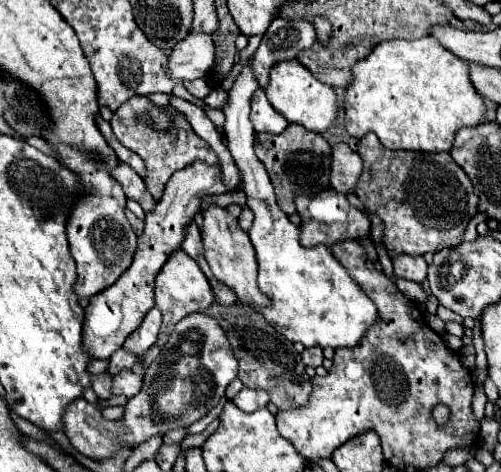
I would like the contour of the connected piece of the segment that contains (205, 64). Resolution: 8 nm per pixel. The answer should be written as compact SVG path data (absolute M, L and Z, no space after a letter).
M188 34L170 54L170 78L196 80L204 78L214 64L216 46L210 34Z

